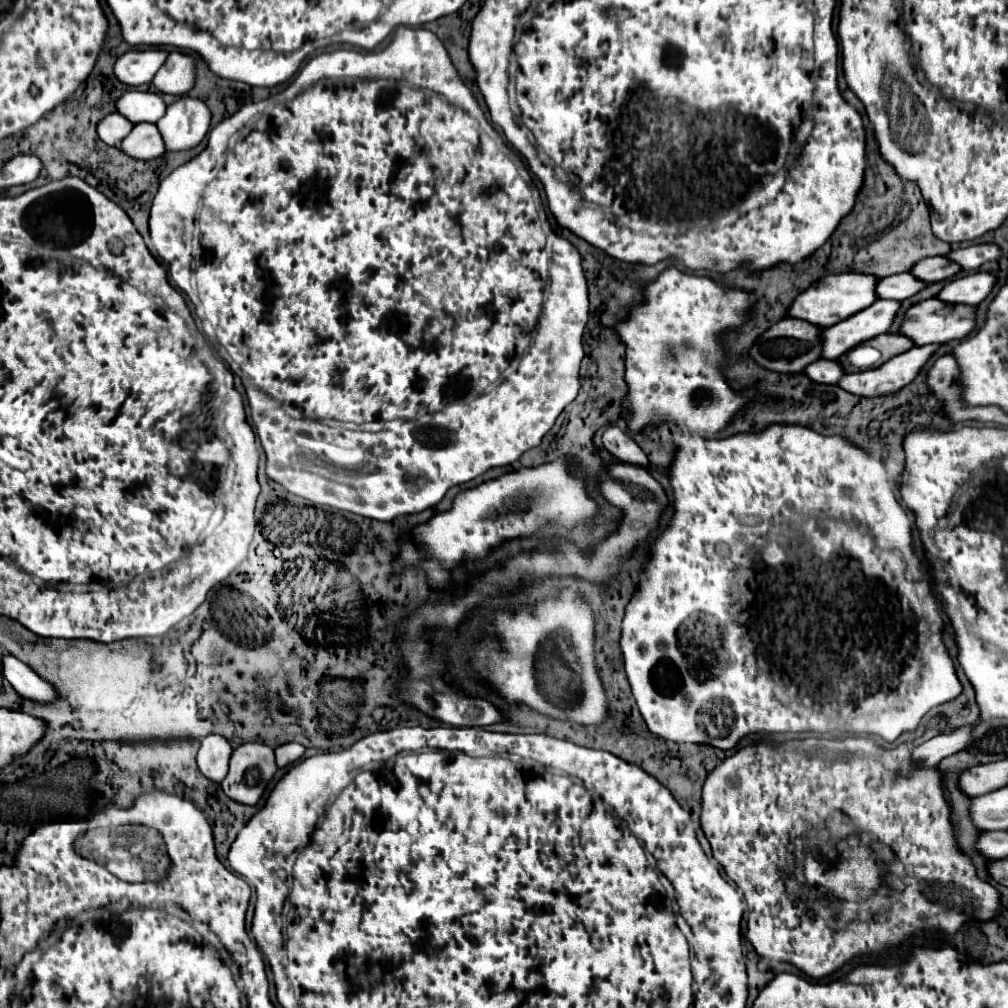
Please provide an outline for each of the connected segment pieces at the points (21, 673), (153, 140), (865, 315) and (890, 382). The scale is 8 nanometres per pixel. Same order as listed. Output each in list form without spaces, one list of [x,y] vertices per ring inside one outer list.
[[[3,655],[3,677],[13,685],[13,689],[33,701],[53,701],[55,699],[55,689],[51,683],[43,681],[31,667],[21,663],[13,655]]]
[[[137,123],[133,125],[131,133],[121,141],[119,151],[141,161],[157,159],[165,153],[163,139],[159,137],[159,131],[153,123]]]
[[[875,301],[853,317],[821,329],[821,359],[839,359],[863,341],[887,333],[899,309],[897,301]]]
[[[925,345],[925,347],[911,347],[909,351],[891,357],[887,363],[861,371],[843,375],[837,381],[837,387],[845,389],[847,393],[855,393],[859,397],[881,397],[889,393],[897,393],[901,387],[911,383],[919,369],[927,363],[927,359],[935,353],[939,345]]]

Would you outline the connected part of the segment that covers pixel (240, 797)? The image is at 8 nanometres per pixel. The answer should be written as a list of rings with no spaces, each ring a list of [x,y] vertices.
[[[263,743],[237,747],[229,761],[229,773],[221,781],[227,797],[243,805],[255,805],[277,771],[273,749]]]

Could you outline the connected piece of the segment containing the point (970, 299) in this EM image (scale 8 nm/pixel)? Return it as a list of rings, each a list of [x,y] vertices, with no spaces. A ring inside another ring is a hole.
[[[989,273],[965,275],[949,281],[937,293],[937,299],[947,305],[977,305],[989,295],[993,283],[995,283],[995,277]]]

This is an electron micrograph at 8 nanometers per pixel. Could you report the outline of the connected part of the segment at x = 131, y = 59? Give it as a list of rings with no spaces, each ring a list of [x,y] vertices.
[[[127,51],[123,53],[115,65],[113,73],[115,77],[131,87],[151,83],[151,77],[159,71],[159,65],[167,59],[167,51]]]

